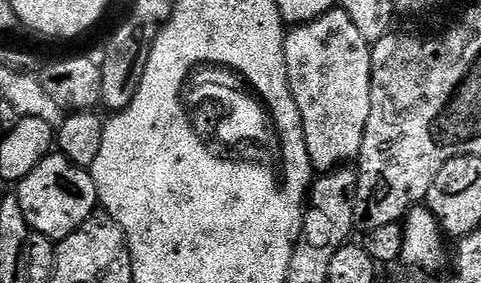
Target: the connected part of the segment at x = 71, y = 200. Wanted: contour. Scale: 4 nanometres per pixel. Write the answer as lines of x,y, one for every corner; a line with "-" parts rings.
49,153
48,156
18,184
18,194
20,204
22,205
22,213
26,217
29,228
31,228
32,231
37,231
46,237
50,237
53,241
65,239
67,235
74,233
74,229
78,229
78,225
82,225
82,221
90,218
98,207
96,186
92,180
91,170
86,167
74,165
65,155
59,153

